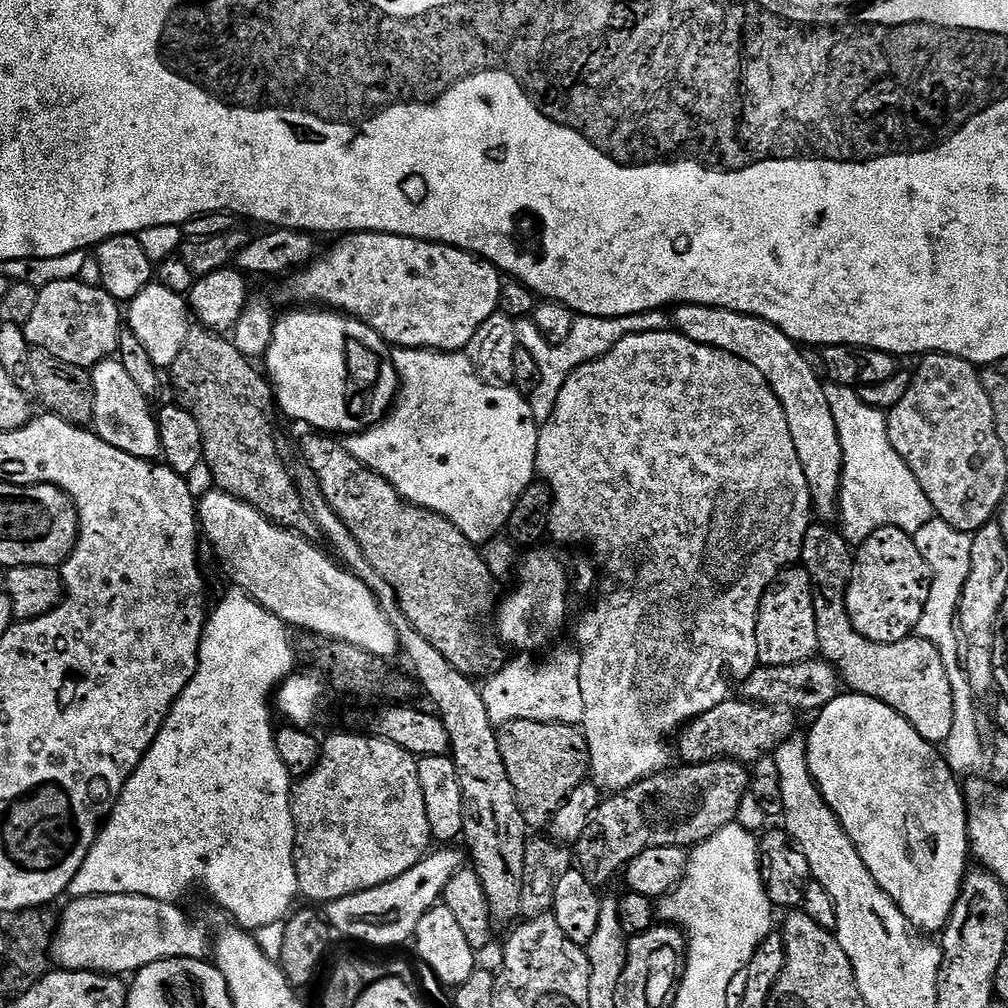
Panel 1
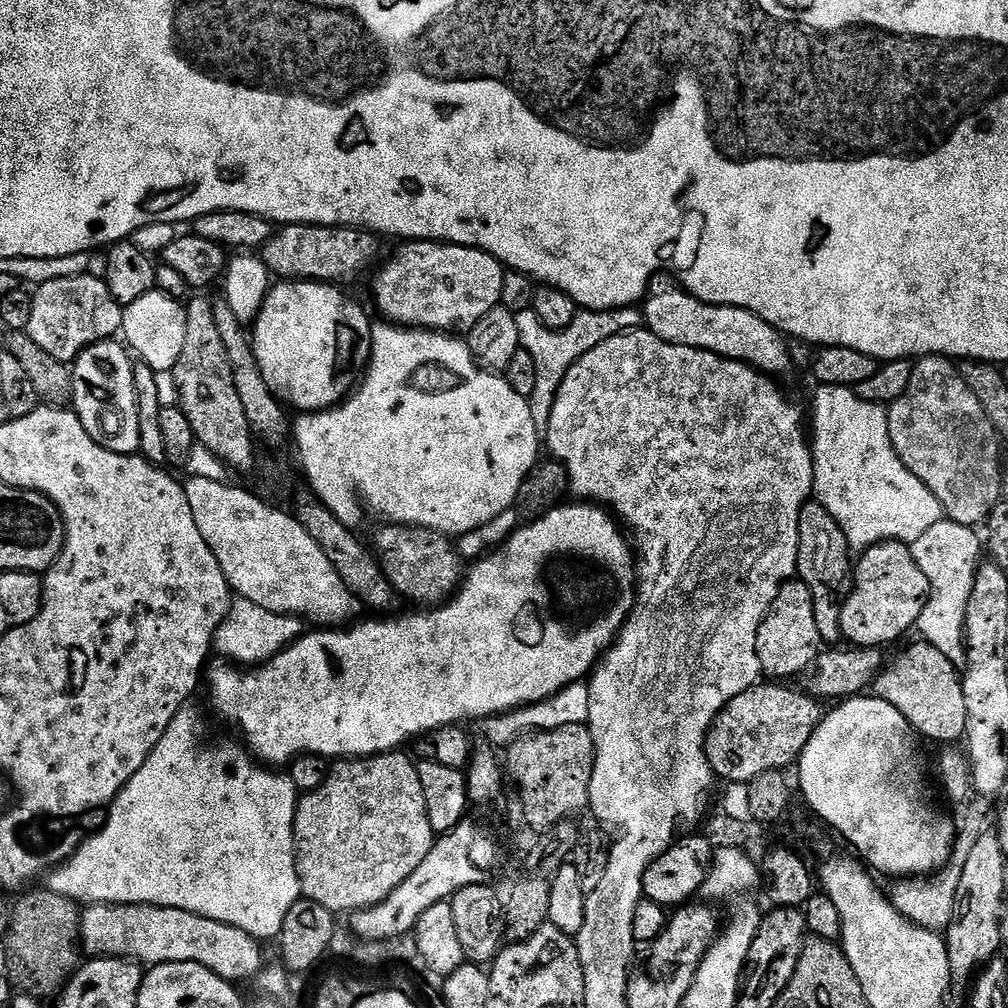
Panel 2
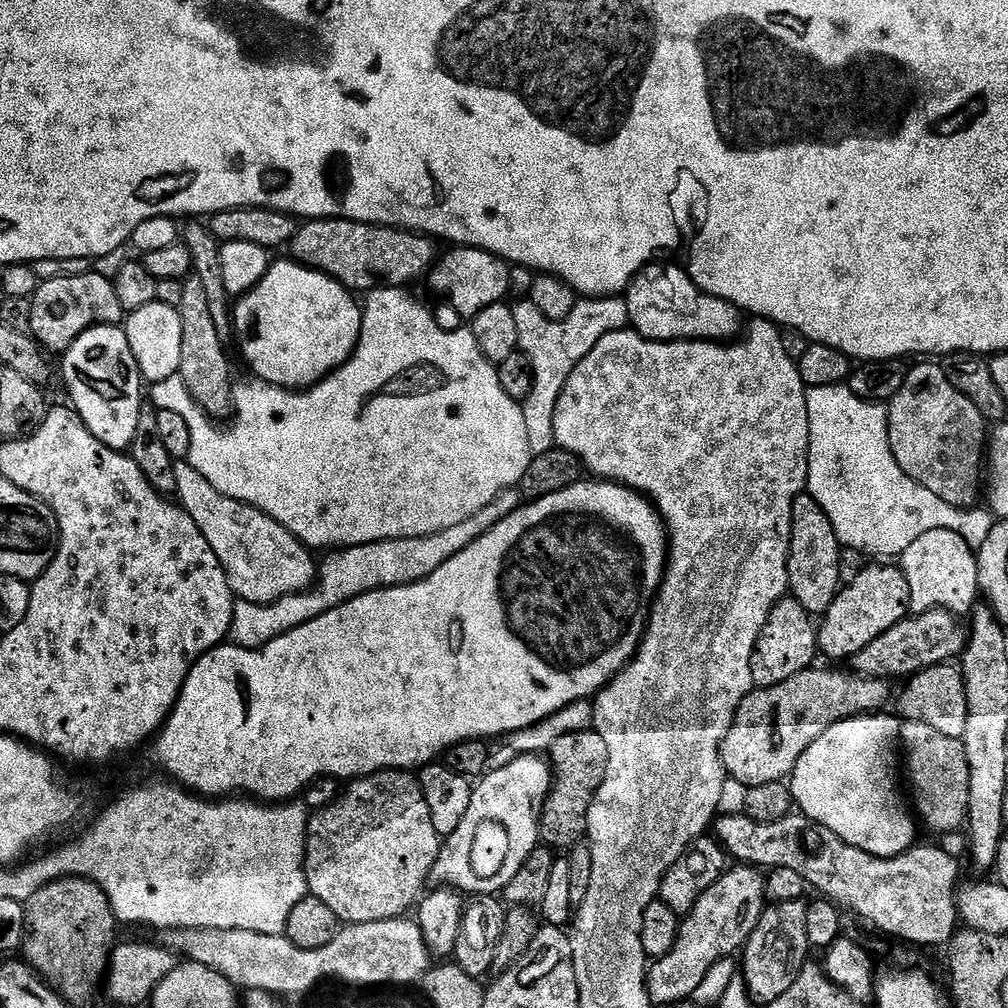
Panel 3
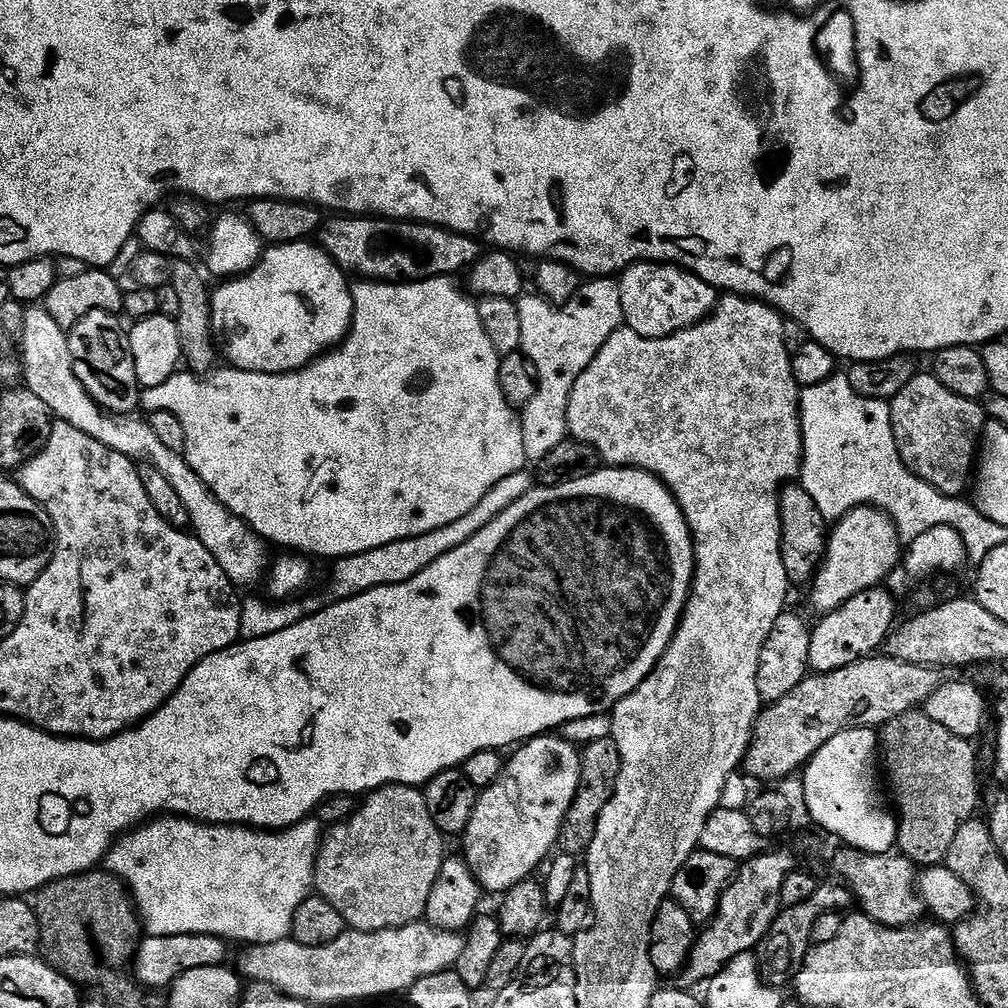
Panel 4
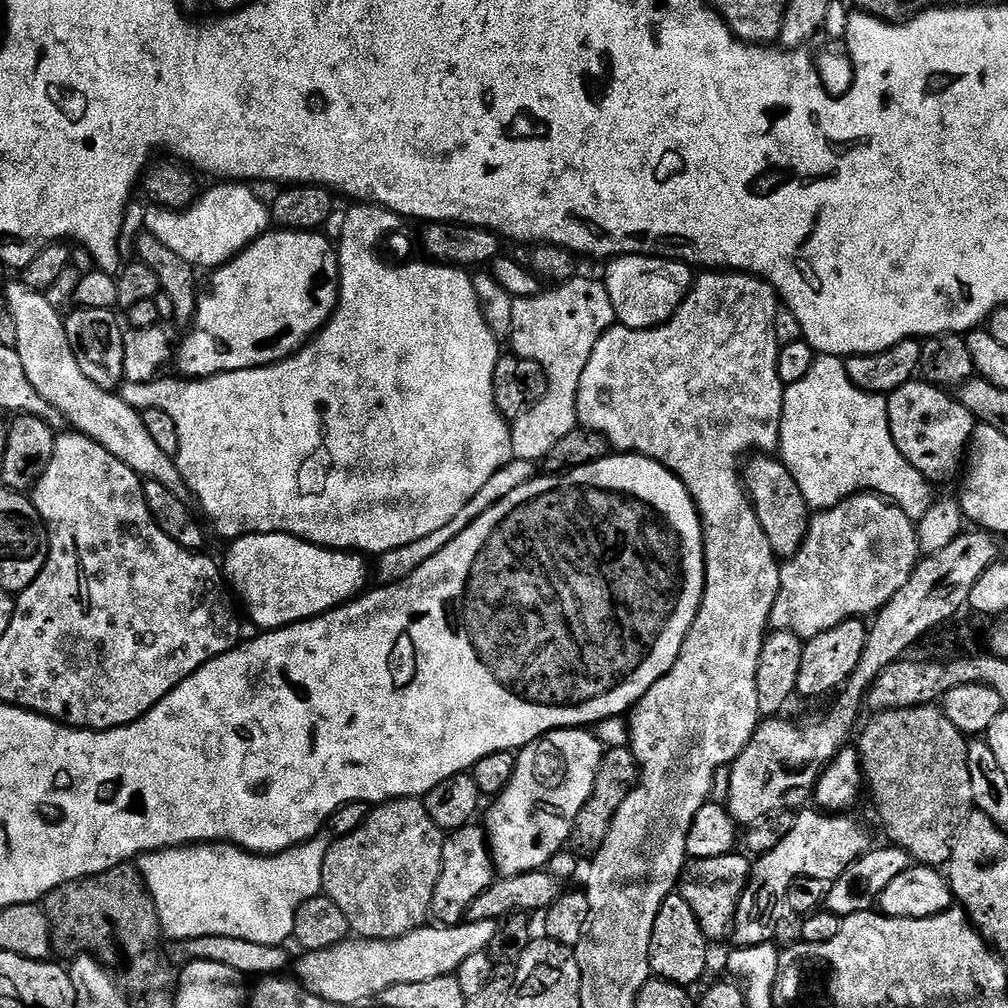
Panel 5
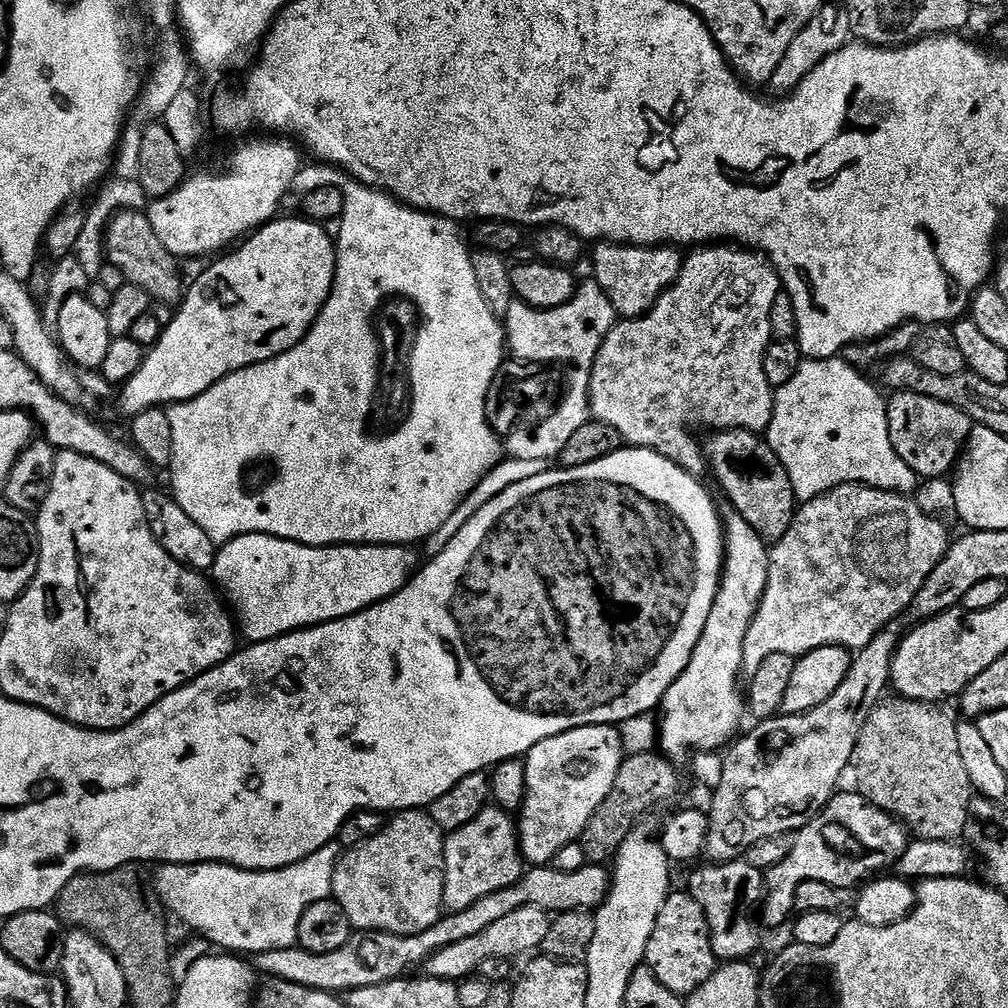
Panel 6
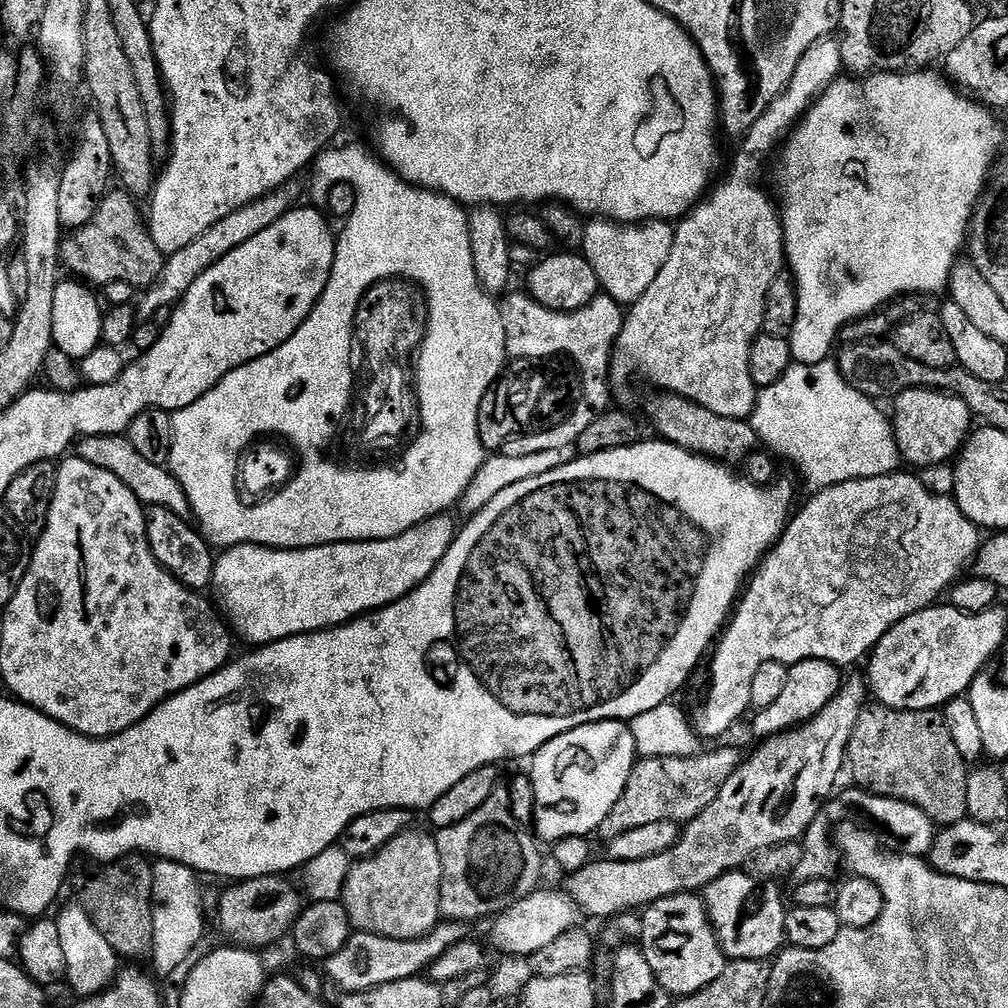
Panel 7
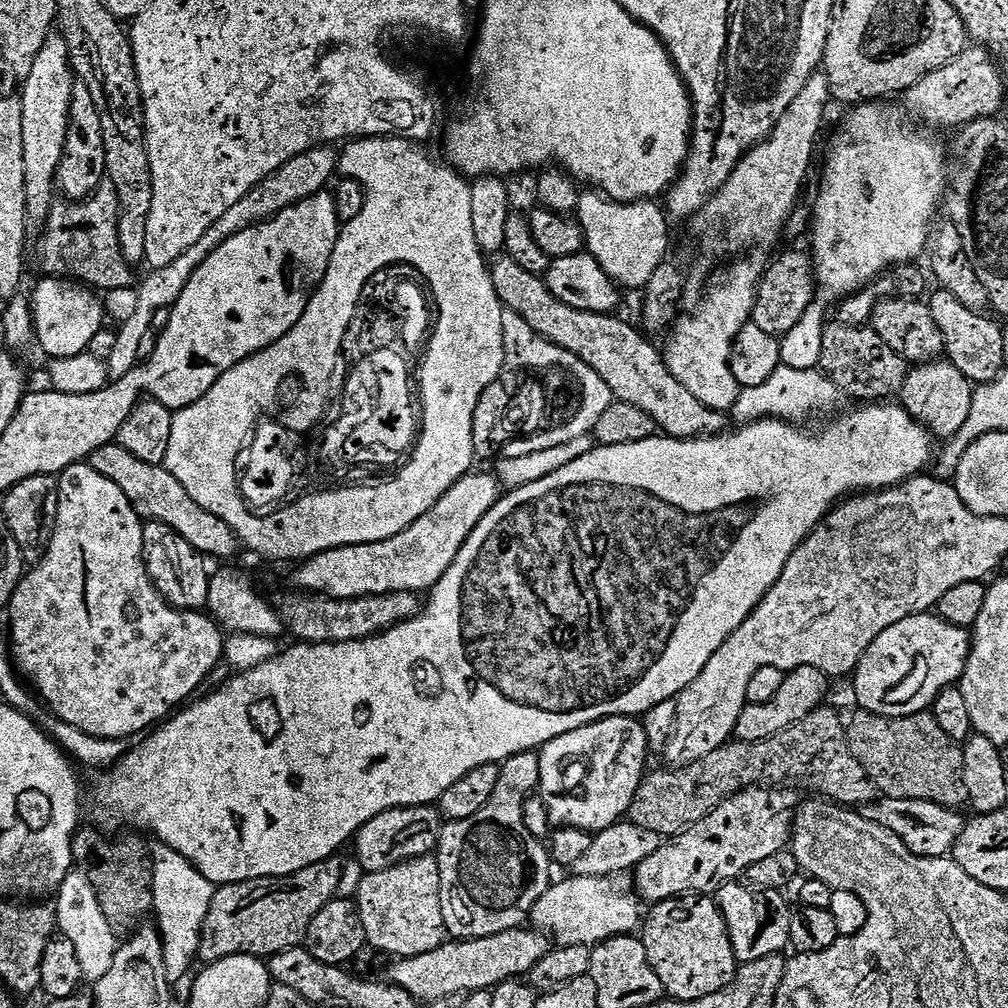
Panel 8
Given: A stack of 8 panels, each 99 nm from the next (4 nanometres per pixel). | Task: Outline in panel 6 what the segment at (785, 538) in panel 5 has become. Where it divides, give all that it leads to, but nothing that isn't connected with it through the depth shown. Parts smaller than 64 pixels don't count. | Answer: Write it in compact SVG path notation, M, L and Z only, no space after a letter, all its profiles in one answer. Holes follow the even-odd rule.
M722 428L709 436L712 437L702 444L704 458L710 476L712 472L721 490L728 495L731 507L750 522L752 529L764 541L781 540L794 522L798 501L794 486L790 486L790 474L786 474L786 466L782 466L778 454L774 454L761 433L745 428Z

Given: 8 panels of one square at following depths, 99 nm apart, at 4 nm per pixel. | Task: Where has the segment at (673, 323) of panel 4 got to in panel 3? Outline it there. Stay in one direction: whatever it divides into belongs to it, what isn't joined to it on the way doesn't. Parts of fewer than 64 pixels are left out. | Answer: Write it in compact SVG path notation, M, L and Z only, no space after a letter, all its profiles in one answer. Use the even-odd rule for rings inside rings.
M653 262L643 268L628 287L626 299L628 301L628 322L631 331L645 336L648 340L667 342L669 340L714 340L717 342L732 342L741 335L740 319L742 313L730 302L714 298L706 294L694 283L679 263Z

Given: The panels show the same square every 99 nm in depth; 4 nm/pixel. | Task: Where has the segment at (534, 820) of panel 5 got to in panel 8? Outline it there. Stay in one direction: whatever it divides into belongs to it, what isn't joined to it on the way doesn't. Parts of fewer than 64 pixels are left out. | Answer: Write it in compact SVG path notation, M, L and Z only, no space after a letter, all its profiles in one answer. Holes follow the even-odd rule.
M607 716L578 730L570 730L551 740L538 752L540 758L540 787L538 795L546 802L553 825L586 830L593 834L621 823L627 817L628 807L641 780L646 775L644 763L650 749L644 725L634 716Z

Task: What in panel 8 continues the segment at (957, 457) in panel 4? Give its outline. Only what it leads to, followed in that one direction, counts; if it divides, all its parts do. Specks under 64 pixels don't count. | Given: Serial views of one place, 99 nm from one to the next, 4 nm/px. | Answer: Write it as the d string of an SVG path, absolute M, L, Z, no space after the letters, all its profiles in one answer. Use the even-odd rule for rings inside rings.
M941 358L931 364L918 364L909 371L906 382L898 393L898 403L905 408L927 432L937 441L949 440L958 430L962 430L966 417L970 414L970 402L974 385L958 370L958 366Z

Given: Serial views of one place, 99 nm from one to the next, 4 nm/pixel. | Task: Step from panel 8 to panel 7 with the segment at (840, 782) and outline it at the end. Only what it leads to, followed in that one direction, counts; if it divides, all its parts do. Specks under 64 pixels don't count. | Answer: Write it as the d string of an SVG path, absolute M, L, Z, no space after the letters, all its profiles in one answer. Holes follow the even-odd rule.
M720 748L717 752L704 750L695 756L659 756L649 760L637 759L636 765L632 767L630 782L626 782L626 790L622 790L622 798L618 798L614 810L606 814L606 822L602 822L598 830L599 835L604 835L603 839L609 841L630 830L638 830L638 826L650 826L650 822L672 822L680 826L689 820L695 820L698 814L702 814L702 810L706 810L706 806L714 802L714 798L718 798L730 774L734 774L734 770L740 767L741 759L742 753L736 748Z

